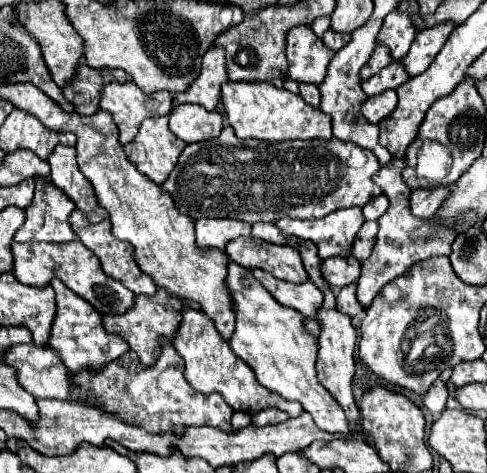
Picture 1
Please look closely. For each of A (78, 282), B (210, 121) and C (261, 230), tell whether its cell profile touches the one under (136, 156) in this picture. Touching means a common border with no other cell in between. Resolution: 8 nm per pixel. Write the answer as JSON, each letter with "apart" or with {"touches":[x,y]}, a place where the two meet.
{"A":"apart","B":{"touches":[174,133]},"C":"apart"}

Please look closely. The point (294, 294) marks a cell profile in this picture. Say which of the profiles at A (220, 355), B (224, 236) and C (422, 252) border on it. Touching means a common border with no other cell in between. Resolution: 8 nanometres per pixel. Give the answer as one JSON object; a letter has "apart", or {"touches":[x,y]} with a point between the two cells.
{"A":"apart","B":"apart","C":"apart"}

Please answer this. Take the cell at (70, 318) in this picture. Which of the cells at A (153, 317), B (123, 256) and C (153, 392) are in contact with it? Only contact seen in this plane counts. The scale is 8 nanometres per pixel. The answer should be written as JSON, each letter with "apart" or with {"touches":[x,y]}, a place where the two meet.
{"A":{"touches":[114,333]},"B":"apart","C":{"touches":[102,365]}}

